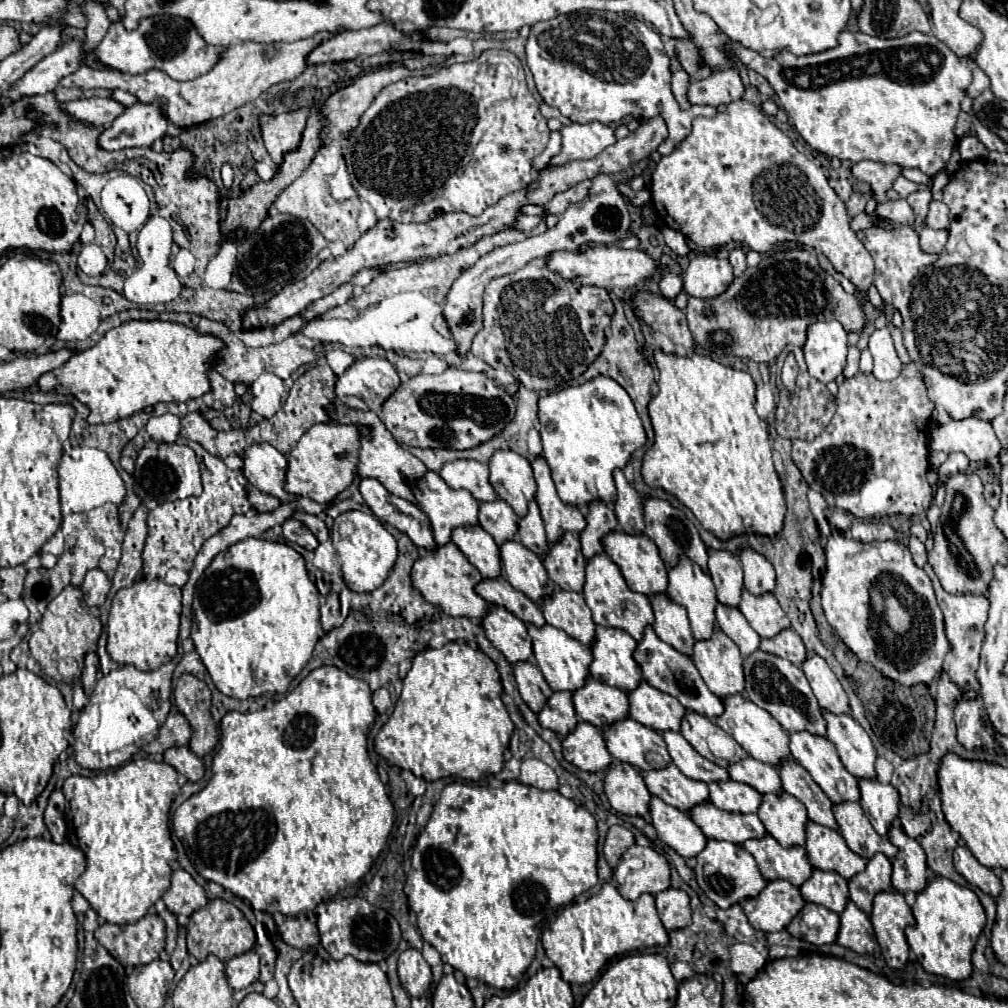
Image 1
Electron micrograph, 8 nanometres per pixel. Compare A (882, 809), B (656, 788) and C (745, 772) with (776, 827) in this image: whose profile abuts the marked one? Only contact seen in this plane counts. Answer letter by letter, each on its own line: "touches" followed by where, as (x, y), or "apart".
A: apart
B: apart
C: touches (773, 793)

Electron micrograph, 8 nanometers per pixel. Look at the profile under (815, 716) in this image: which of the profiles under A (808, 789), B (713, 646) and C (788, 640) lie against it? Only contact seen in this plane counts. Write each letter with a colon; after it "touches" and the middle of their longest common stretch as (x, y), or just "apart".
A: apart
B: touches (744, 676)
C: touches (780, 657)

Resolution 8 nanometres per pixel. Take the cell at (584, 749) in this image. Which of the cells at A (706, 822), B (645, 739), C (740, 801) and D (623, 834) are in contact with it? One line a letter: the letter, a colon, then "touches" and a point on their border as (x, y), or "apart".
A: apart
B: touches (606, 745)
C: apart
D: apart

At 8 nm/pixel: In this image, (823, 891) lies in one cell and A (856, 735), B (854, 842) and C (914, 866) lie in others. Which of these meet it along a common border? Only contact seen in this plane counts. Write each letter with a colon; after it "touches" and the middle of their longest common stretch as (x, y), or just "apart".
A: apart
B: apart
C: apart

